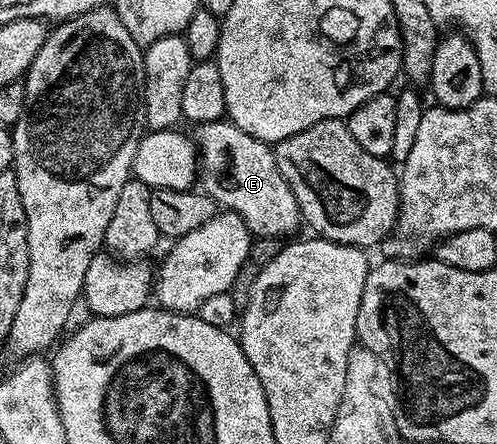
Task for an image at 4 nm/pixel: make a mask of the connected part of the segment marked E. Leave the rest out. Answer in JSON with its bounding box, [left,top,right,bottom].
[193,119,301,239]

